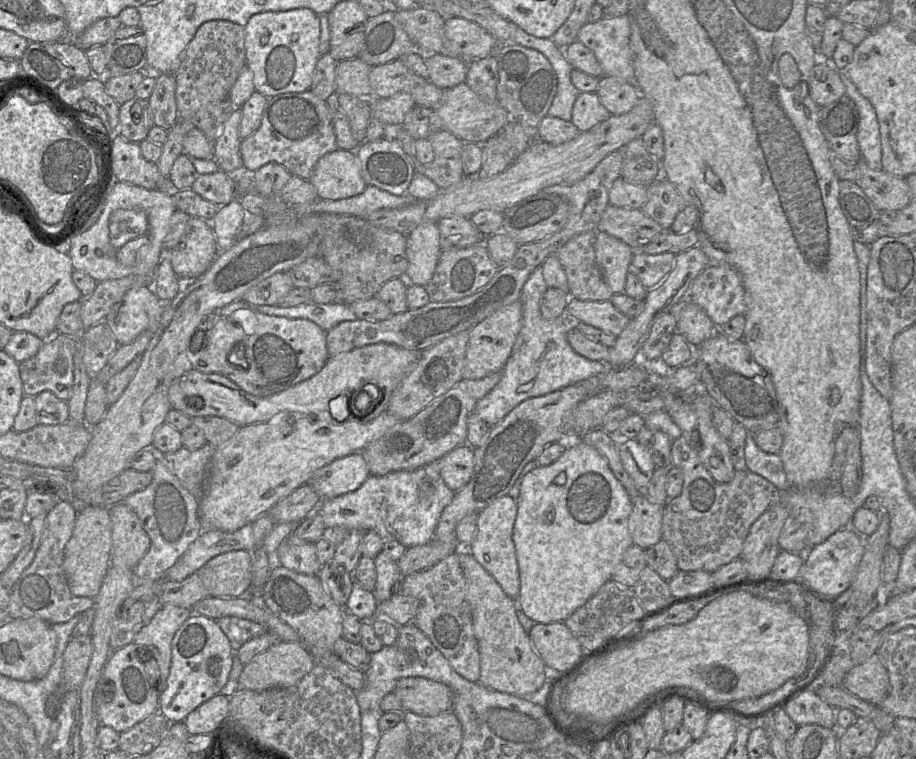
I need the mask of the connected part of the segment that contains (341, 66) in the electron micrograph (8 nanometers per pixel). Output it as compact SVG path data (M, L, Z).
M359 57L339 61L336 67L336 93L343 92L360 98L372 96L369 80L371 68Z

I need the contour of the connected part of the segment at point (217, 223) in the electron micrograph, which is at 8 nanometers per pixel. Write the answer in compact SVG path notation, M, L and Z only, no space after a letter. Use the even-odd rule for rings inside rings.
M238 198L226 205L219 206L210 221L219 251L229 249L241 236L241 228L245 221L246 211Z

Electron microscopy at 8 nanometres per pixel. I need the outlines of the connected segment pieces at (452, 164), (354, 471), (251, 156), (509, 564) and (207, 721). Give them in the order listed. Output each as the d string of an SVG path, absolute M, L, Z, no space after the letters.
M446 129L437 131L428 139L434 150L434 160L429 164L414 162L414 169L431 179L440 190L447 190L466 176L461 160L464 142Z
M355 452L318 469L308 483L325 500L357 490L369 476L363 453Z
M311 90L297 93L283 93L268 97L259 129L251 136L243 139L240 144L244 173L251 175L265 164L276 162L284 166L292 176L309 180L318 160L325 154L337 149L332 124L334 110L334 102L321 100Z
M509 495L493 501L478 513L475 537L466 548L481 566L495 578L503 591L515 601L520 592L520 575L512 538L517 510L516 501Z
M217 694L188 714L184 724L190 735L218 734L228 721L230 697Z

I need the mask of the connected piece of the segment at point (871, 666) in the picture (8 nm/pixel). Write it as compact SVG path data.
M877 654L852 668L841 687L874 705L880 705L891 690L888 671Z

